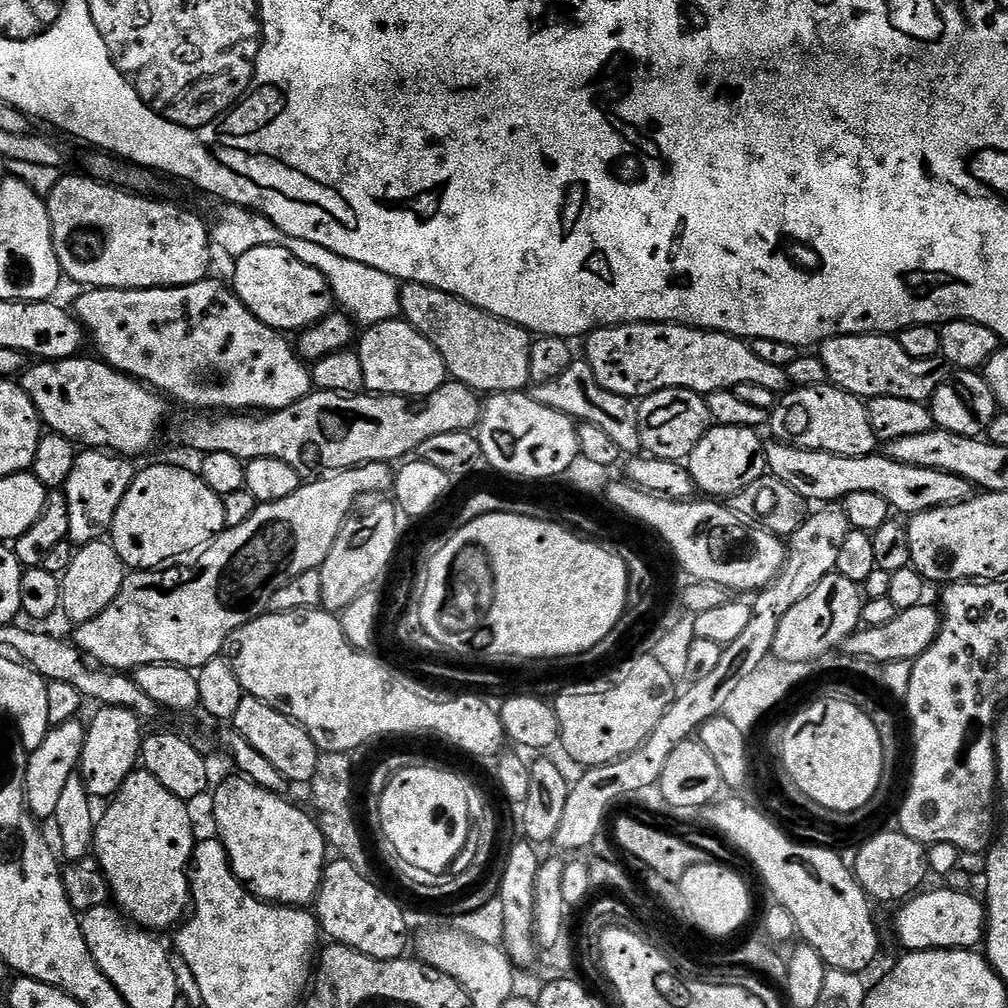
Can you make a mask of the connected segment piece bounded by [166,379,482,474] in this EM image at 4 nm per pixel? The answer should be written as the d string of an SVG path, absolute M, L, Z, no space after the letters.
M449 379L438 390L434 390L434 394L423 398L313 390L298 402L267 414L224 414L221 420L214 420L208 414L188 414L192 416L180 416L173 424L172 421L168 424L166 436L168 432L174 443L199 454L234 454L234 458L245 462L254 458L282 458L282 462L290 462L290 466L302 474L312 474L308 472L315 470L317 460L324 470L334 473L341 468L356 468L359 464L403 461L420 449L426 438L434 438L434 434L473 431L479 425L481 411L481 393Z

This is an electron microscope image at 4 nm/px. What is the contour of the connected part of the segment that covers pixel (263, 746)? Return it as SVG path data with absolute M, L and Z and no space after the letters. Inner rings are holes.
M246 694L238 706L238 714L234 714L230 724L238 734L242 734L242 738L246 738L246 742L250 742L250 746L254 746L254 750L258 750L258 754L263 754L289 782L293 785L311 785L322 753L317 748L314 738L310 738L310 734L306 734L306 730L302 726L298 726L298 722L294 722L274 706Z

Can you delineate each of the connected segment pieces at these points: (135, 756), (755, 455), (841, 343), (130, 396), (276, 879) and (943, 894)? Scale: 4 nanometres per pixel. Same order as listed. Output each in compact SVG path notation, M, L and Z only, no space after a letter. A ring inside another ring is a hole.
M105 704L95 709L92 721L87 721L86 746L82 746L82 758L78 775L84 779L89 797L105 796L111 798L126 782L130 773L137 771L141 763L140 746L142 743L142 721L130 710Z
M713 426L708 433L694 446L688 455L686 467L692 476L693 485L700 488L708 498L731 498L746 490L758 478L768 472L768 459L764 453L765 441L760 441L761 433L754 428L739 428L738 426Z
M892 334L832 336L819 345L818 355L829 381L865 402L874 398L910 398L910 402L922 404L931 401L938 386L950 375L943 359L910 358Z
M81 354L79 356L71 356L69 360L49 360L47 362L33 363L36 364L33 368L32 365L25 367L22 375L19 377L18 383L28 397L34 402L34 406L38 410L41 421L43 421L51 431L62 434L67 440L73 441L77 445L83 446L88 450L107 450L109 453L119 454L125 458L137 458L136 456L142 455L143 452L155 442L156 435L158 435L159 432L161 435L162 429L166 424L164 415L168 412L169 401L165 399L161 393L149 388L146 384L141 384L139 380L134 380L130 376L125 376L124 373L118 371L116 368L112 368L104 363L103 360L99 358L87 360L86 356L87 355Z
M232 774L211 793L212 816L216 819L218 839L228 851L228 862L232 872L252 895L269 904L286 904L289 906L308 906L313 903L324 877L326 863L326 845L315 819L307 811L295 808L291 799L274 794L258 786L247 776Z
M940 886L937 892L921 891L911 897L903 905L904 908L896 916L896 936L900 944L908 952L929 952L935 948L966 948L975 949L986 935L986 908L983 903L975 900L972 892L955 892L946 886Z

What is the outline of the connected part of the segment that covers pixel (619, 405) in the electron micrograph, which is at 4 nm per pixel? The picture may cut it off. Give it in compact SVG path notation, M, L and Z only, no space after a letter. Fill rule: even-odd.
M573 359L570 370L565 370L562 378L554 378L554 382L532 384L530 394L534 402L565 412L573 421L593 424L601 430L606 430L606 435L619 446L621 453L636 454L641 451L637 405L629 397L614 394L602 387L594 378L594 370L590 370L587 360Z

